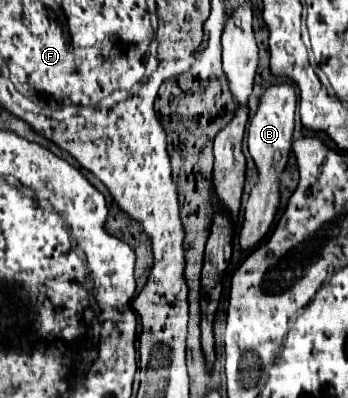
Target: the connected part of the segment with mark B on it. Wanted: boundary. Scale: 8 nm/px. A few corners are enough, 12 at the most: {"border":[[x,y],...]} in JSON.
{"border":[[271,84],[249,122],[259,182],[247,200],[239,244],[261,242],[279,208],[297,98]]}

